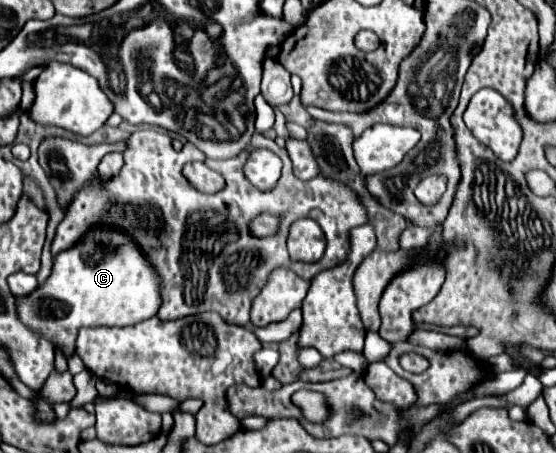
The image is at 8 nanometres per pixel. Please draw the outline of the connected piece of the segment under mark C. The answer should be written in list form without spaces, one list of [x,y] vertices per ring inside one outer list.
[[[95,225],[67,251],[57,253],[51,277],[31,295],[17,299],[19,317],[51,343],[61,345],[69,357],[75,351],[79,327],[127,327],[151,319],[161,307],[161,277],[139,251],[127,231]]]

